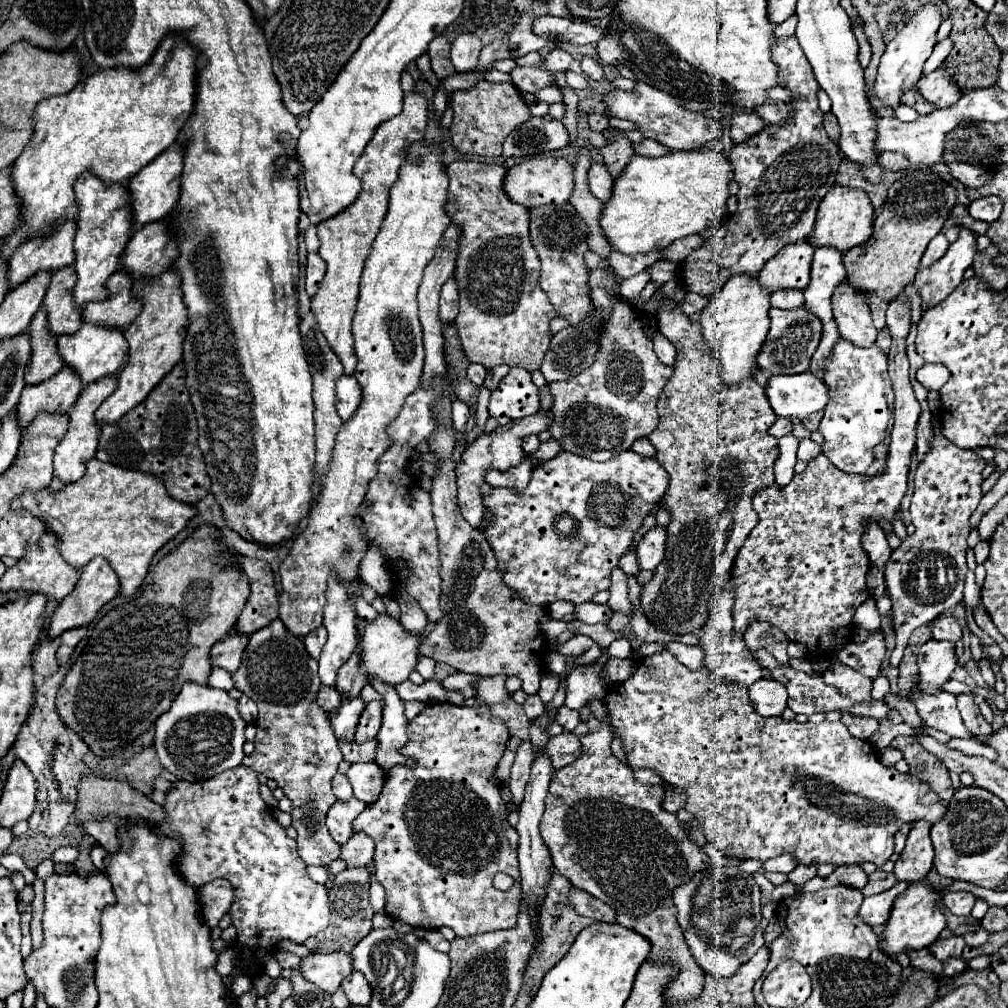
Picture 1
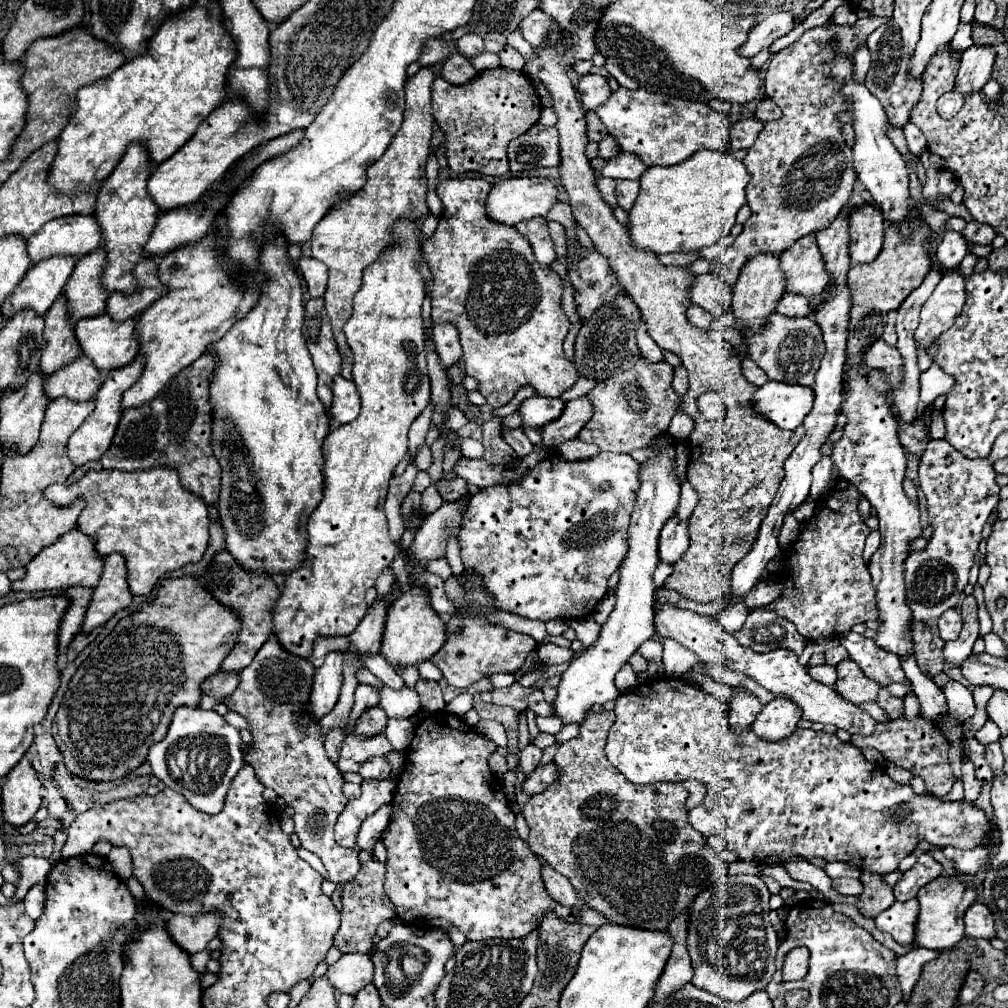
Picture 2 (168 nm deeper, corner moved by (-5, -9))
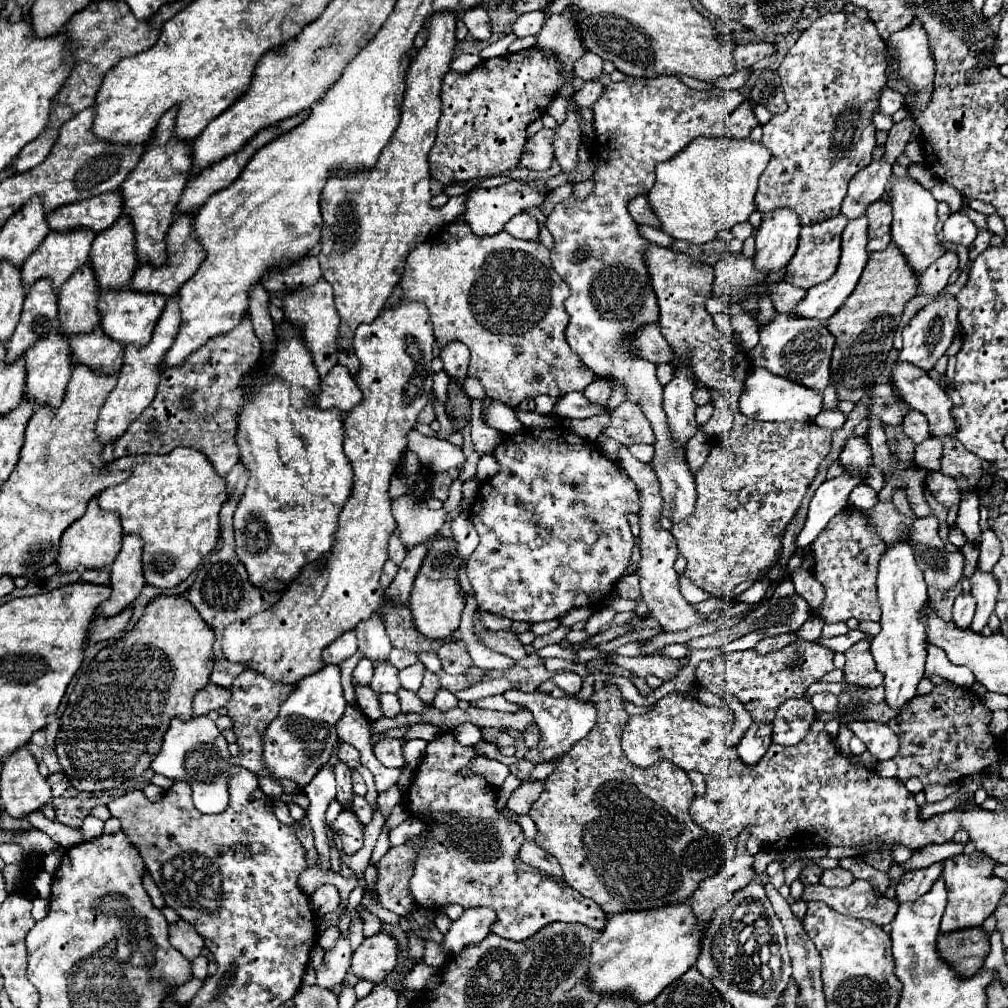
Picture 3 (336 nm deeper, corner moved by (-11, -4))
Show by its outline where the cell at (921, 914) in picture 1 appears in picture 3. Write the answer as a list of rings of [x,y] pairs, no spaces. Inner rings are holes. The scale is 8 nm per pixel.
[[[978,851],[960,853],[960,855],[944,861],[942,879],[944,879],[946,891],[948,891],[948,903],[946,903],[942,921],[940,921],[940,933],[960,931],[966,927],[980,927],[984,923],[984,919],[992,915],[992,911],[996,909],[996,905],[1006,889],[1006,883],[992,873],[992,867],[994,867],[994,861],[988,855],[978,853]]]

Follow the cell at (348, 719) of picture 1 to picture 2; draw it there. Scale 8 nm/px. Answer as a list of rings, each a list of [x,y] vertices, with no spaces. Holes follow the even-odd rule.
[[[360,684],[356,688],[356,702],[354,702],[354,708],[350,712],[350,724],[356,724],[360,712],[364,712],[364,710],[368,710],[380,702],[378,694],[380,694],[378,688],[374,690],[374,686],[368,686],[368,684]]]

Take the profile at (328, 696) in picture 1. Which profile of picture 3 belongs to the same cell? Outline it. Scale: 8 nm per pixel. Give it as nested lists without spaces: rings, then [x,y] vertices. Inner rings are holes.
[[[338,759],[334,773],[336,773],[336,799],[338,799],[338,803],[348,805],[352,799],[352,781],[350,781],[352,771],[350,771],[350,767],[346,767],[346,763],[342,763]]]

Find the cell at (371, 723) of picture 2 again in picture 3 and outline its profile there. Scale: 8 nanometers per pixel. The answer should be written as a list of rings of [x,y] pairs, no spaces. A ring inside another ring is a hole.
[[[356,685],[356,703],[358,707],[362,709],[362,713],[370,719],[370,721],[378,721],[382,717],[382,709],[380,709],[380,703],[378,703],[378,695],[366,687],[366,685]]]

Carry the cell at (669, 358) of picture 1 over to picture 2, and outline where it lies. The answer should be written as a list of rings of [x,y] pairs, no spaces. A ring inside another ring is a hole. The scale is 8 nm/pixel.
[[[678,366],[678,368],[674,370],[674,390],[676,390],[680,396],[684,396],[686,390],[688,390],[688,374],[686,374],[684,366]]]

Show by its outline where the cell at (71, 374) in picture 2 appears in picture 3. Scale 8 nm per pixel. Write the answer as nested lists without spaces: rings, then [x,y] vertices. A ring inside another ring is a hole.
[[[100,329],[90,335],[74,335],[70,339],[74,365],[86,365],[90,371],[106,377],[116,375],[122,367],[122,345],[110,341]]]

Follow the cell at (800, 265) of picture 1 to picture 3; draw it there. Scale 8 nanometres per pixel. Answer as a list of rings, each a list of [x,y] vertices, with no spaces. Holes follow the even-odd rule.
[[[836,215],[832,219],[826,219],[822,223],[814,223],[814,225],[806,225],[800,231],[800,241],[798,241],[798,249],[796,255],[792,257],[790,265],[786,267],[788,275],[784,275],[784,279],[796,287],[802,289],[810,289],[826,279],[830,279],[838,267],[838,259],[840,259],[840,235],[846,227],[846,217],[844,215]]]

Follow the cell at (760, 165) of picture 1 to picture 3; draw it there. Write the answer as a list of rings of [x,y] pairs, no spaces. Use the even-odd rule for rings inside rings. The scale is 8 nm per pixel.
[[[842,11],[826,13],[802,31],[800,39],[792,45],[778,67],[788,109],[762,125],[762,145],[772,153],[756,193],[756,209],[762,215],[776,209],[792,209],[799,216],[802,226],[838,215],[838,207],[846,197],[850,179],[862,167],[872,163],[872,149],[876,147],[872,115],[878,111],[878,93],[886,85],[886,61],[884,41],[878,37],[878,29],[872,19],[860,19],[854,13]]]

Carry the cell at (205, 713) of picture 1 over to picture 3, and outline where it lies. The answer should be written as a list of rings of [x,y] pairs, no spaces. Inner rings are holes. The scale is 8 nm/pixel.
[[[208,715],[192,717],[188,721],[172,719],[164,735],[164,745],[154,757],[150,769],[174,781],[186,781],[192,787],[194,805],[202,813],[222,813],[228,803],[228,769],[230,769],[228,741]]]

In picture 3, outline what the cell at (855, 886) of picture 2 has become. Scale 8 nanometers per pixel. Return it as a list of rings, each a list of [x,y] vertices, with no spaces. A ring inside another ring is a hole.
[[[836,867],[836,869],[828,869],[824,871],[822,875],[822,885],[826,887],[846,887],[850,883],[854,883],[854,875],[842,867]]]

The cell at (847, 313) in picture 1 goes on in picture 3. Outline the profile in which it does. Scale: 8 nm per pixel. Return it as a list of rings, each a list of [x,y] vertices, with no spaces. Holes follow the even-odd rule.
[[[896,359],[892,363],[892,383],[902,391],[902,399],[916,411],[924,413],[930,425],[930,435],[944,437],[954,435],[954,421],[950,415],[952,401],[948,393],[928,377],[928,373],[918,371],[910,363]]]

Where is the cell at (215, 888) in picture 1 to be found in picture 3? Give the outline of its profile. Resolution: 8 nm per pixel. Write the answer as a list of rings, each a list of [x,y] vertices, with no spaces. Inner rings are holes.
[[[178,919],[176,923],[170,923],[170,943],[174,949],[178,949],[188,961],[200,955],[204,949],[204,939],[194,931],[192,923],[186,923],[184,919]]]

